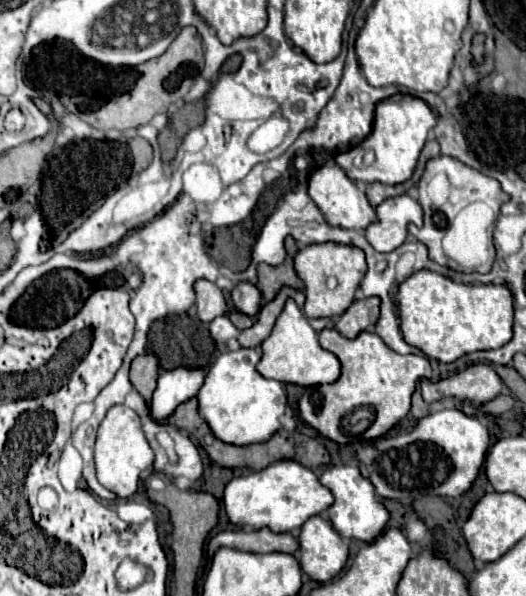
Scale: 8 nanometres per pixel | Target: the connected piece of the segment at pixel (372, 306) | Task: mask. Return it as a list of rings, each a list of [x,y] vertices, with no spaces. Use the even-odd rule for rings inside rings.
[[[364,298],[352,302],[352,306],[336,320],[336,330],[346,338],[356,338],[360,332],[372,328],[380,318],[380,298]]]

